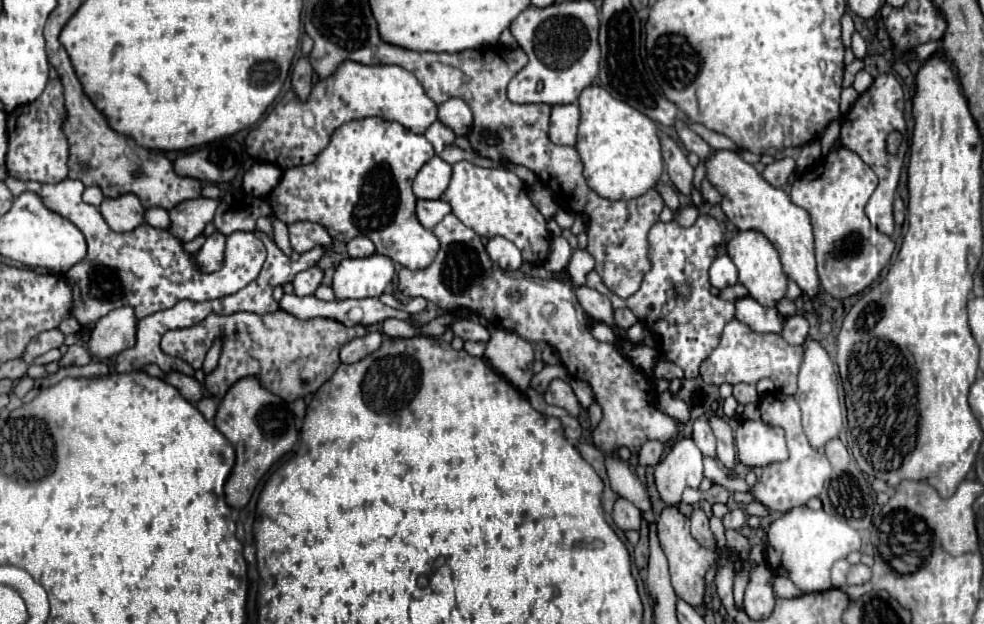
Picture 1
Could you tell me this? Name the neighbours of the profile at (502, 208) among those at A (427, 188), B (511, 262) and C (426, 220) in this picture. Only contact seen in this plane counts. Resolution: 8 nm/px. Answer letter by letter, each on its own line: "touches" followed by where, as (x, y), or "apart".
A: touches (448, 183)
B: touches (511, 241)
C: touches (447, 203)

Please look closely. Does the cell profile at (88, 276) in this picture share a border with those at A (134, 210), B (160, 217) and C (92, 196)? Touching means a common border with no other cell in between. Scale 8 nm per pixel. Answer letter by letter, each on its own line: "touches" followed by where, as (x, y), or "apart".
A: touches (113, 228)
B: touches (155, 226)
C: touches (84, 200)

